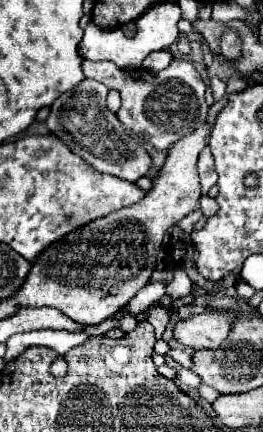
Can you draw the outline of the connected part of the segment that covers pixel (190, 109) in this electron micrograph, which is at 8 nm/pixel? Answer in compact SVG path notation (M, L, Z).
M172 59L172 63L160 73L148 73L144 69L118 69L110 61L84 61L84 75L104 83L108 89L116 89L122 95L122 107L118 111L120 123L146 139L154 149L170 149L190 131L196 131L206 123L208 105L204 101L206 85L196 67L186 59Z

